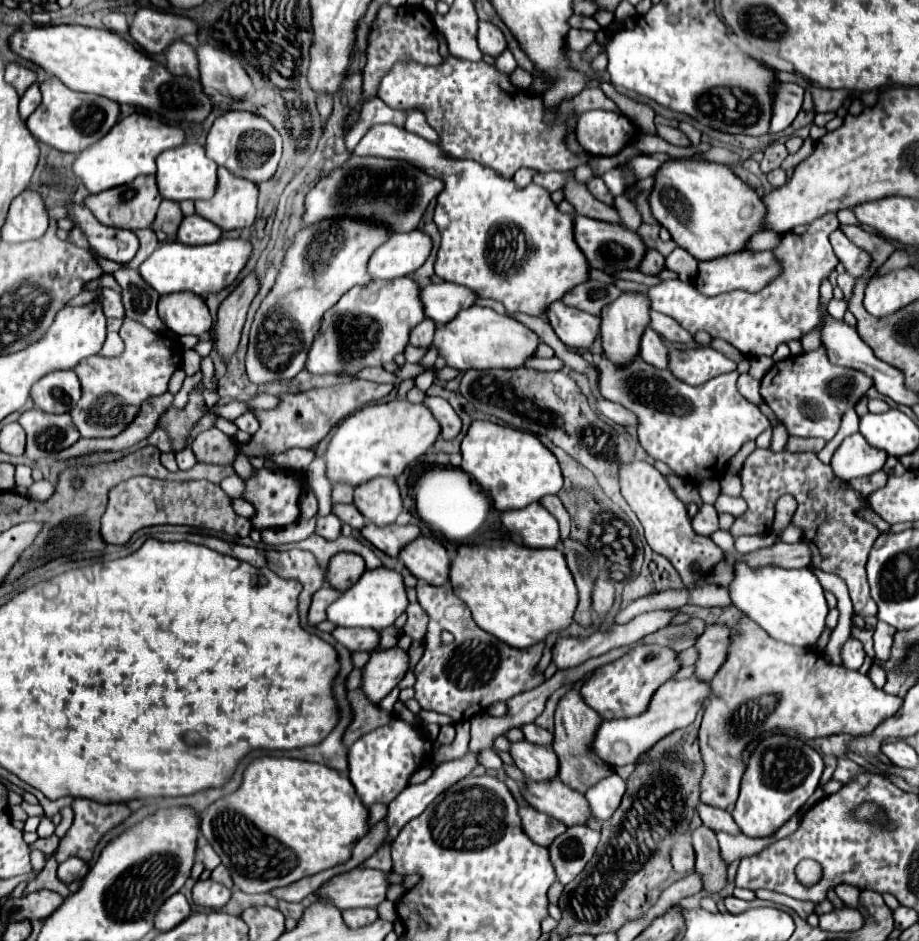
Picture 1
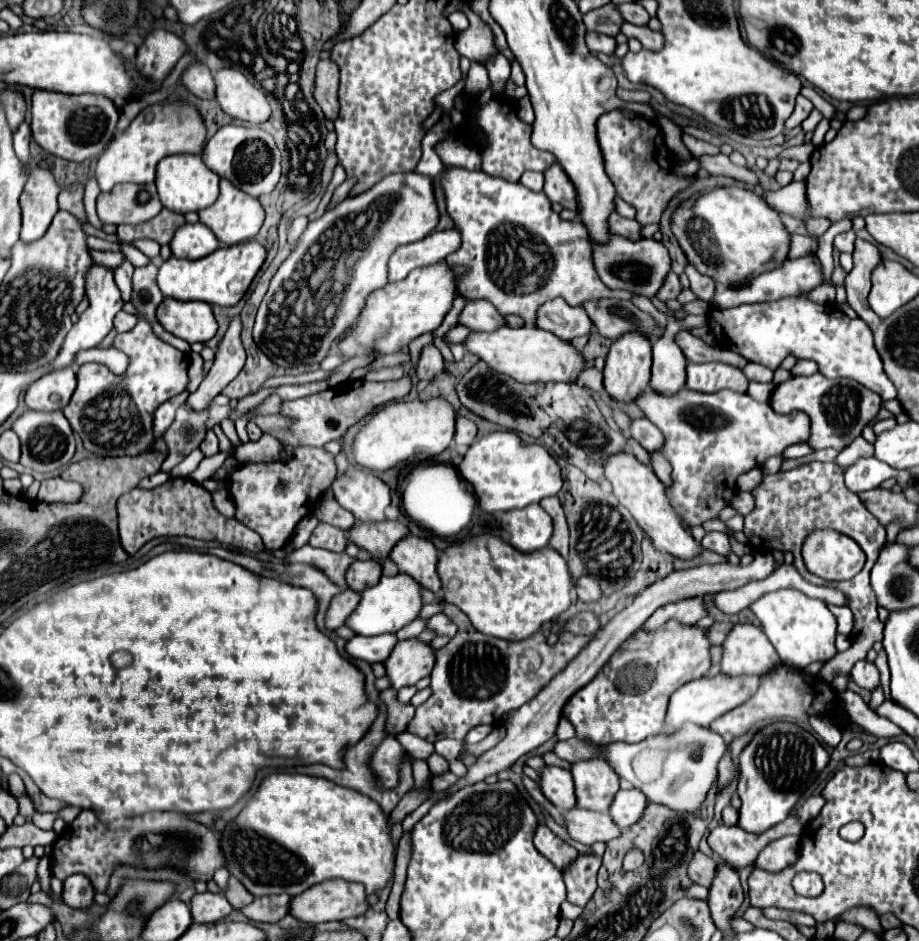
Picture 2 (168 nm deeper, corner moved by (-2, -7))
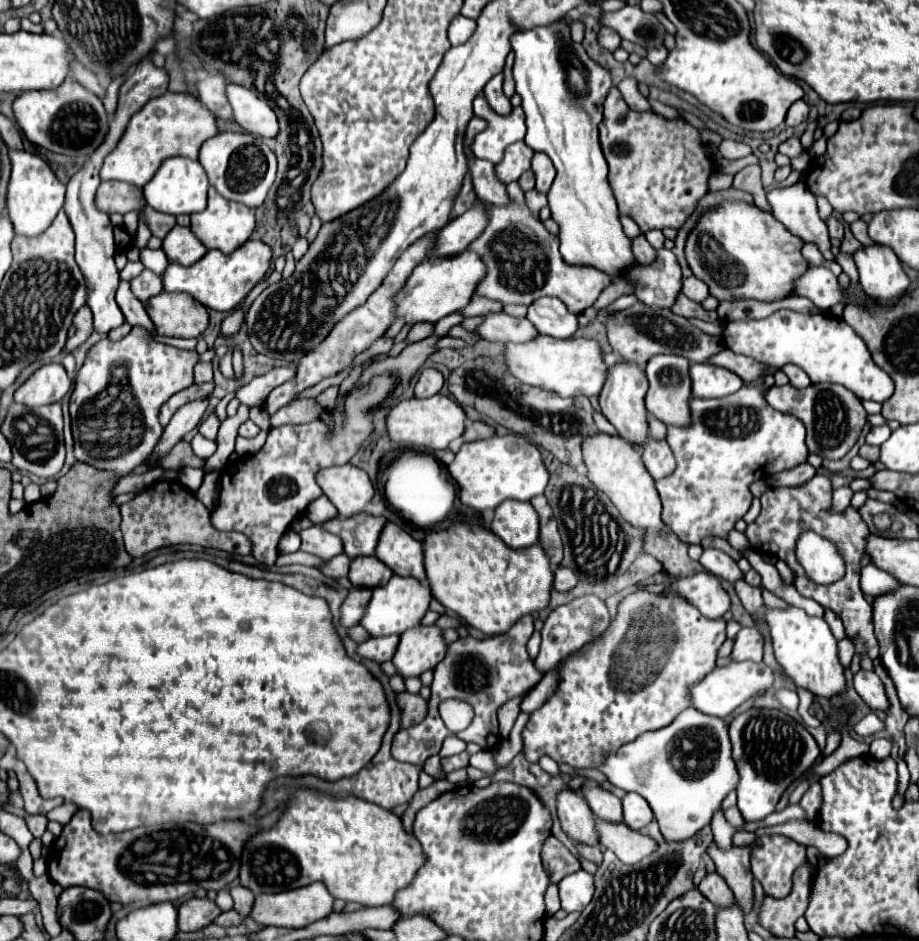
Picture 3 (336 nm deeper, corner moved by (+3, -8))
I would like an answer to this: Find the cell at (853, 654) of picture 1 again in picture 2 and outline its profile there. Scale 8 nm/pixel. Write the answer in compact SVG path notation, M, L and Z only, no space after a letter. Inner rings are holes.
M868 660L856 662L856 666L854 666L852 672L850 672L850 678L852 678L858 686L862 686L862 688L866 688L866 690L874 690L874 688L880 684L878 668L876 668L872 662L868 662Z

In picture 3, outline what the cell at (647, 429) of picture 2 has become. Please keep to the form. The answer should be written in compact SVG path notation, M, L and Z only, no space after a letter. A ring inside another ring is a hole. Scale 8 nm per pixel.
M651 437L643 445L643 463L655 481L675 471L675 459L667 441L653 441Z

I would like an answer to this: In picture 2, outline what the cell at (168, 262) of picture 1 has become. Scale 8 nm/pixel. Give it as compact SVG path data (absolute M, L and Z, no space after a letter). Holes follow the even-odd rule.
M256 240L218 248L216 252L200 260L182 260L172 256L158 268L156 282L166 298L202 300L218 306L234 306L246 294L252 278L264 264L264 258L266 258L266 250Z

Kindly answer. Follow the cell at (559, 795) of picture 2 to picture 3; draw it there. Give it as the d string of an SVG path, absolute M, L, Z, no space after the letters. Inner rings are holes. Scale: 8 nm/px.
M561 791L557 799L557 815L567 837L585 845L599 845L595 839L595 815L581 795Z

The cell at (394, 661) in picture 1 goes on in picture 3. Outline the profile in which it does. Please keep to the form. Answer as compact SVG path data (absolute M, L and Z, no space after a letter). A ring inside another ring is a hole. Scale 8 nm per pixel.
M417 625L401 635L393 665L399 669L401 677L417 677L443 661L445 653L447 643L443 639L443 629L439 629L437 625Z

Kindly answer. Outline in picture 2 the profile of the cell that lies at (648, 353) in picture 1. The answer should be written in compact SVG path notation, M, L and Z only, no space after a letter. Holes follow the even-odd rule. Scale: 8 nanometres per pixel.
M688 315L683 320L669 320L664 336L654 342L652 346L652 378L650 386L658 392L678 392L684 388L686 382L686 358L682 350L676 346L674 336L678 331L686 328L703 327L707 324L707 315Z

